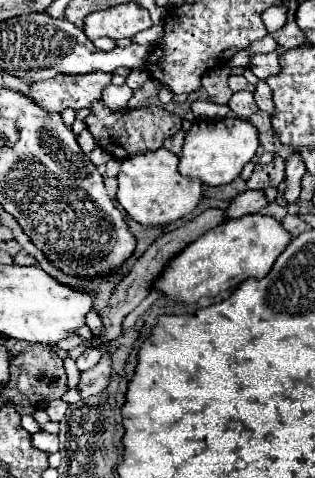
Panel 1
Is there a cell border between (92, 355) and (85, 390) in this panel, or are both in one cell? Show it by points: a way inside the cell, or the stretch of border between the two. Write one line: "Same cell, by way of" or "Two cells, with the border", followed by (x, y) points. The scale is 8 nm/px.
Two cells, with the border (80, 371), (90, 370), (90, 368), (96, 366), (96, 364), (98, 364), (98, 362), (100, 361), (100, 358), (102, 358), (103, 353)

